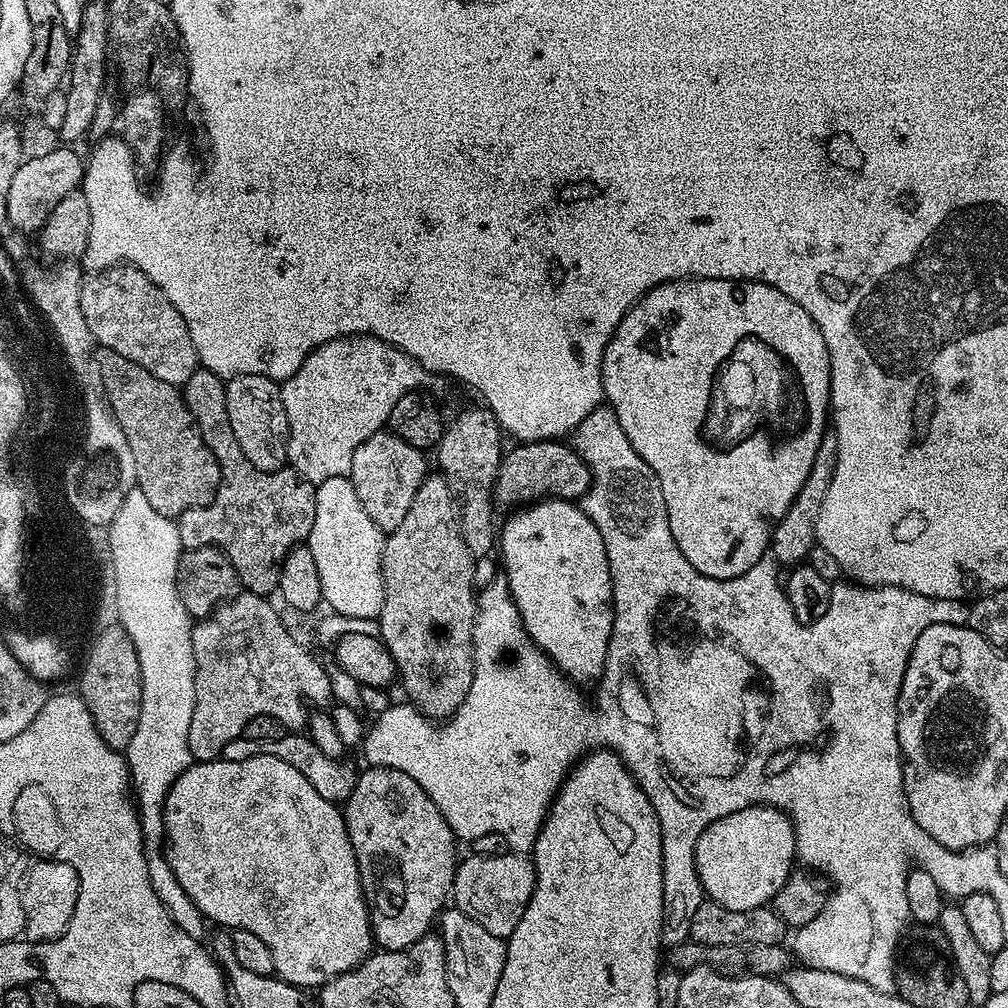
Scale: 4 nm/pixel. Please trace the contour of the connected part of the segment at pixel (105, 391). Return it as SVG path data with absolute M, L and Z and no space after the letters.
M109 348L95 349L94 368L95 364L100 371L103 399L126 434L128 456L136 471L135 487L146 494L150 506L158 514L178 518L186 510L210 504L220 485L220 467L186 406L183 391L162 382L162 378L154 378L150 370L142 370L138 362L130 362Z

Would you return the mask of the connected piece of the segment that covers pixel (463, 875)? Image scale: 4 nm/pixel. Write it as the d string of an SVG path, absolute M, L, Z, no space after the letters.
M509 851L505 856L465 855L456 865L451 899L455 907L465 912L478 926L490 934L507 938L518 926L536 885L536 868L527 855Z

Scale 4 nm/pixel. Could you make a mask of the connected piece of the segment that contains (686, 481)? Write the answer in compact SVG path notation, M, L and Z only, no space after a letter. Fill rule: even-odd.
M703 278L669 280L668 283L660 284L649 290L625 314L620 325L614 330L612 340L606 346L602 358L602 382L604 383L604 400L612 407L614 414L618 414L618 422L622 422L622 430L626 430L626 438L630 438L630 446L634 446L634 450L638 450L638 454L644 459L646 466L650 466L650 470L654 470L654 474L662 486L662 498L666 502L670 534L674 534L674 542L678 542L678 550L682 550L682 554L686 554L686 562L690 562L690 566L694 566L694 570L719 580L729 580L746 574L746 570L750 570L750 566L754 566L754 562L758 562L758 558L762 558L769 551L772 543L772 529L776 521L784 517L786 510L790 510L797 492L800 491L801 480L808 475L810 466L814 466L818 446L826 435L826 429L830 424L830 354L826 350L826 338L822 338L822 330L818 330L814 318L810 318L810 314L806 314L806 310L802 310L802 306L798 306L798 302L786 298L786 294L782 294L782 290L774 290L774 286L763 284L760 280L706 280Z

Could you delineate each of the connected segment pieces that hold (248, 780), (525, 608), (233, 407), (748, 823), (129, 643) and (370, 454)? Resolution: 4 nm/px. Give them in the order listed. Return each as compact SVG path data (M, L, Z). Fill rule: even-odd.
M256 756L232 762L223 758L193 762L174 782L170 794L164 803L164 838L168 865L174 870L174 878L182 886L182 890L194 902L200 915L212 920L221 929L250 930L257 938L262 938L270 950L270 958L274 958L274 973L285 984L294 984L301 990L319 989L333 980L335 976L346 974L352 968L371 956L374 951L372 939L372 918L370 909L364 901L364 887L358 874L358 862L354 858L354 846L350 842L350 834L346 830L344 813L333 801L322 798L290 762L282 762L277 756Z
M541 498L513 511L498 532L498 553L504 563L503 579L508 593L520 611L520 620L528 636L546 653L567 679L599 681L604 673L608 647L614 626L614 602L610 562L598 526L590 522L579 503L555 498Z
M246 374L231 377L224 389L230 430L234 430L242 454L246 454L246 458L250 458L250 462L263 472L277 472L285 467L288 464L288 423L280 397L280 384L265 376Z
M755 804L726 814L726 818L699 829L696 838L695 879L700 879L703 895L726 906L726 910L754 910L771 905L796 863L792 819L769 804Z
M110 626L103 639L92 650L88 650L88 661L80 672L80 688L78 694L86 702L90 714L96 723L98 734L109 746L117 750L126 750L134 738L134 730L138 730L140 721L140 703L142 702L142 682L140 681L140 667L138 654L134 650L134 642L119 626Z
M391 430L376 432L354 450L350 473L352 485L358 490L358 499L366 514L374 518L385 534L394 531L410 511L410 502L414 502L414 494L418 494L418 486L422 486L429 471L424 456L421 449L410 446L410 442L395 436Z

